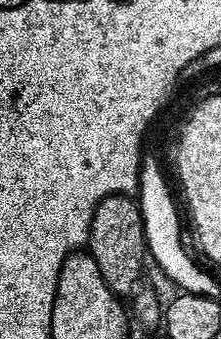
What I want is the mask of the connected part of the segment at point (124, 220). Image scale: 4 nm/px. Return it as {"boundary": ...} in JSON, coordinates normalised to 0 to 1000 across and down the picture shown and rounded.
{"boundary":[[[498,575],[457,590],[403,664],[389,737],[421,770],[439,770],[439,794],[457,794],[457,817],[475,817],[475,841],[493,841],[511,867],[543,876],[611,867],[647,811],[647,764],[670,761],[670,743],[638,617],[597,578]]]}

